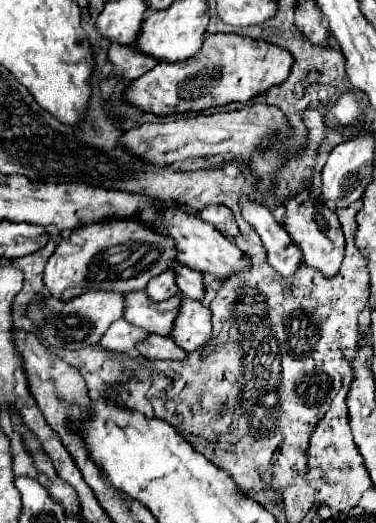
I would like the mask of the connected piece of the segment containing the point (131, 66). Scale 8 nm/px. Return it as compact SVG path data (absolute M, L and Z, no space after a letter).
M217 33L209 35L201 51L187 61L161 63L159 59L143 55L131 45L123 47L121 43L113 43L109 47L109 61L115 65L115 73L119 77L133 81L133 87L127 89L129 103L155 115L173 115L197 113L227 103L245 103L265 93L267 89L287 81L293 57L289 51L283 51L283 47L275 47L273 43L263 43L259 39L235 33Z

